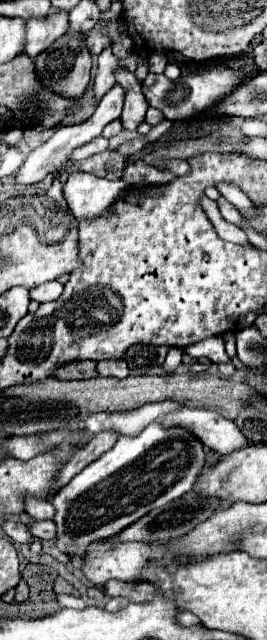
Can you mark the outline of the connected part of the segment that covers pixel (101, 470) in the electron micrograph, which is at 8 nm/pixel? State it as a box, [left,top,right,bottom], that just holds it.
[54,422,204,556]

